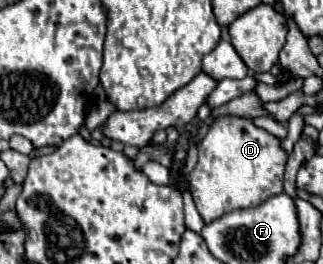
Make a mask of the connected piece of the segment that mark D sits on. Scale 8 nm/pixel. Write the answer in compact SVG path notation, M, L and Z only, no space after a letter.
M218 117L200 141L198 163L190 173L190 193L204 223L212 223L230 211L258 207L270 195L282 193L288 157L280 139L256 127L250 119Z

